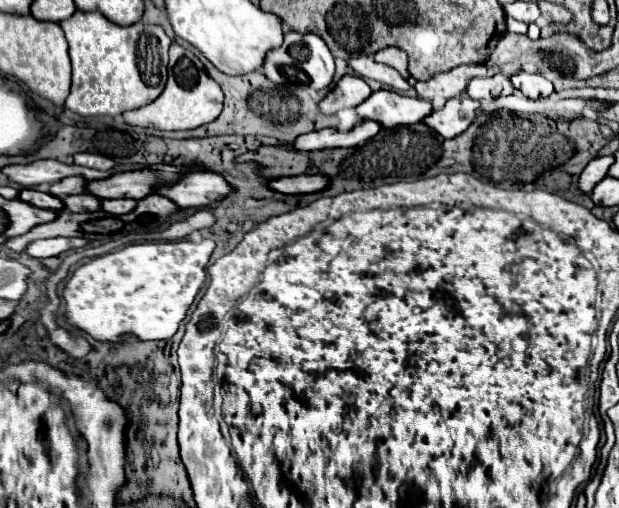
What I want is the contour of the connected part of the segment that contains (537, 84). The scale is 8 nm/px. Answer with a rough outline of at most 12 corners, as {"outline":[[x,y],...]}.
{"outline":[[518,72],[510,78],[526,98],[548,98],[552,82],[542,74]]}

